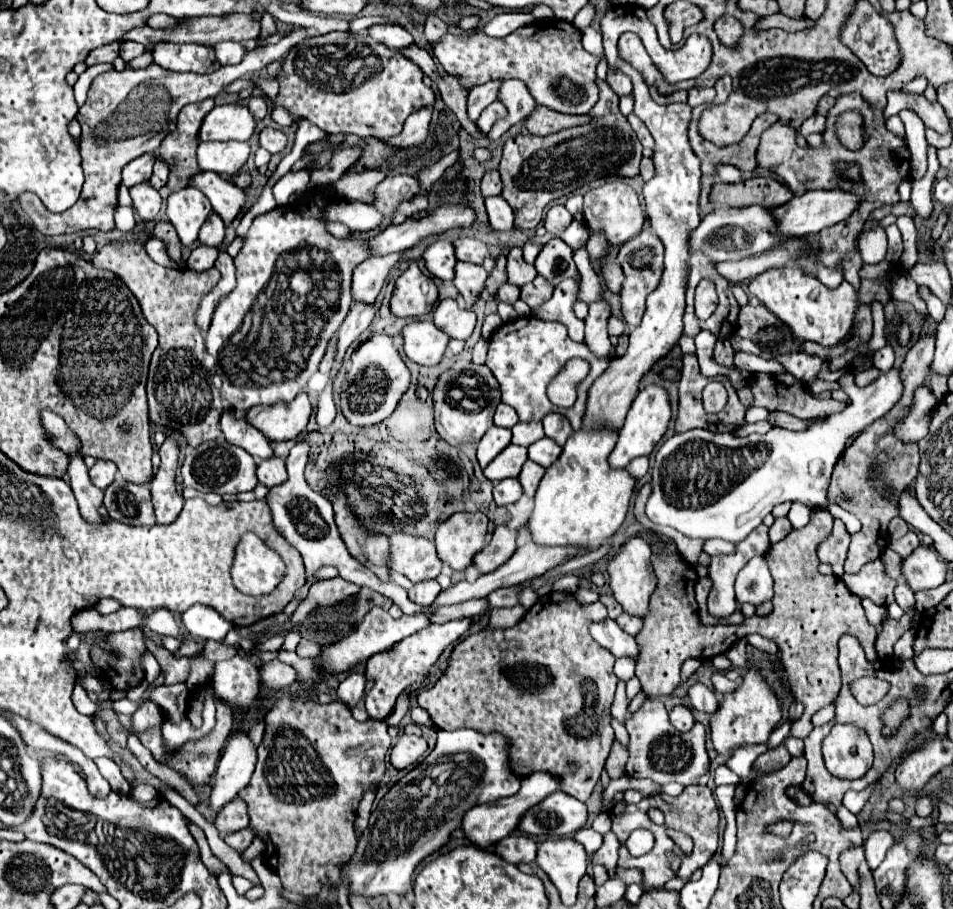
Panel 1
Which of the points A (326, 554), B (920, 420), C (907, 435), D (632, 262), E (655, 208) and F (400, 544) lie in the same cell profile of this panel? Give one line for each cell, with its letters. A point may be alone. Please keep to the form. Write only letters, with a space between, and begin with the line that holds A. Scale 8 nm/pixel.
A
B C
D
E
F

